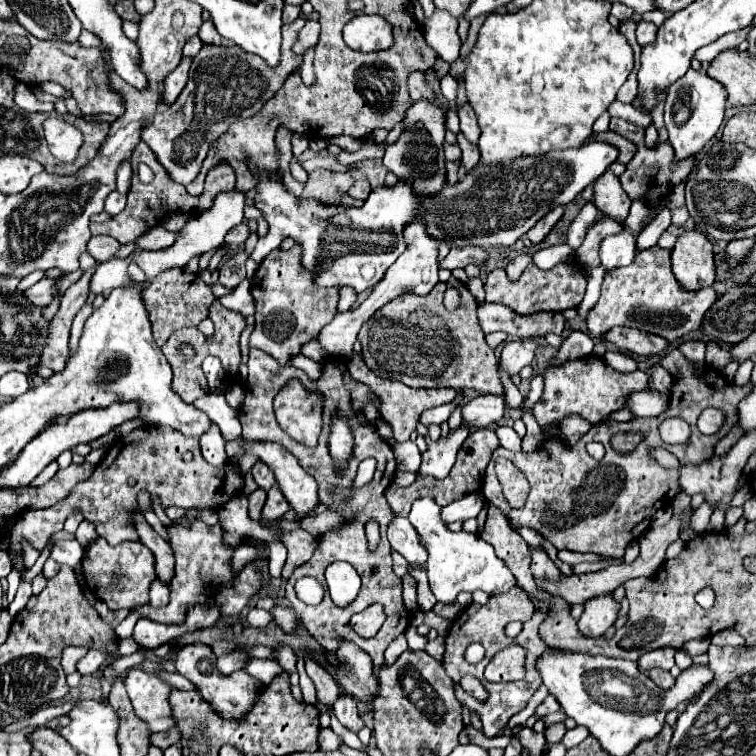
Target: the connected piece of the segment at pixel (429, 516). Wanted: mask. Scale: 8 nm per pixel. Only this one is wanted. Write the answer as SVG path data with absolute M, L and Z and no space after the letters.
M422 497L416 499L412 505L412 511L408 515L410 523L418 529L422 541L428 549L428 561L426 561L426 573L430 581L430 589L442 603L456 601L456 595L460 591L486 591L488 595L508 593L512 587L516 587L516 577L506 567L506 561L496 557L494 547L486 543L480 535L472 533L452 533L440 519L440 507L430 499Z

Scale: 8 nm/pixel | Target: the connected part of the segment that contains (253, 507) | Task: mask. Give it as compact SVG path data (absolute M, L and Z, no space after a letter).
M256 489L254 493L248 495L248 501L250 501L250 517L252 519L260 519L260 511L264 507L264 501L266 501L266 491L264 489Z

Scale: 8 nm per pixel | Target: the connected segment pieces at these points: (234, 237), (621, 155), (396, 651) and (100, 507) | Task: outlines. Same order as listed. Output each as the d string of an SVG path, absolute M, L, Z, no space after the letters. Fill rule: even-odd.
M240 223L238 227L234 227L228 235L226 235L226 243L234 243L238 247L242 247L246 243L246 239L250 237L250 229L248 223Z
M606 131L606 133L592 133L590 139L592 139L592 141L604 141L604 143L614 145L614 147L618 149L618 161L620 161L620 163L628 163L628 161L632 159L634 151L636 151L634 143L630 143L628 139L616 135L616 133L612 133L612 131Z
M401 634L394 641L392 641L387 647L384 653L384 663L379 667L386 667L388 665L392 665L396 661L396 659L407 649L407 640L405 638L405 634Z
M142 425L130 435L120 435L118 441L108 449L106 457L94 469L92 477L78 483L68 499L56 503L48 509L26 511L22 519L16 521L10 537L10 549L14 555L22 555L22 539L32 547L42 551L52 533L58 533L70 513L80 511L86 519L96 525L96 533L104 537L112 547L122 541L136 541L134 527L130 521L130 511L140 511L136 495L146 487L152 495L162 499L162 507L220 507L232 499L244 485L244 479L232 465L212 467L200 453L200 443L194 437L184 437L172 427L150 427ZM190 451L192 461L184 461L184 453ZM128 479L136 479L136 485L130 485Z

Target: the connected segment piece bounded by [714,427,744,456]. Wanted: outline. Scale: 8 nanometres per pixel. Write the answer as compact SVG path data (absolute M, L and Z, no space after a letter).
M734 427L724 438L715 446L714 454L722 456L742 437L743 431L739 427Z

